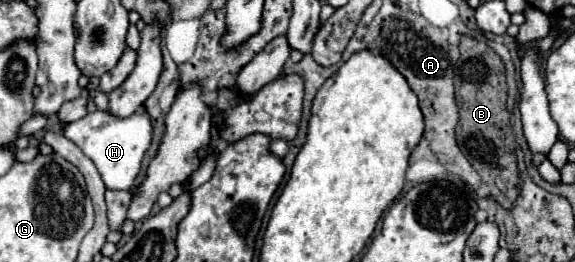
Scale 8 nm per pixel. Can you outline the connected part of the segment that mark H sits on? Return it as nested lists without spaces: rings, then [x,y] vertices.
[[[96,110],[92,114],[86,114],[82,120],[66,124],[62,134],[74,144],[78,144],[78,148],[82,148],[82,152],[94,162],[106,188],[110,190],[130,190],[130,186],[134,184],[134,178],[140,172],[142,156],[148,150],[152,140],[150,118],[144,110],[138,110],[128,118],[116,118],[108,112]]]

